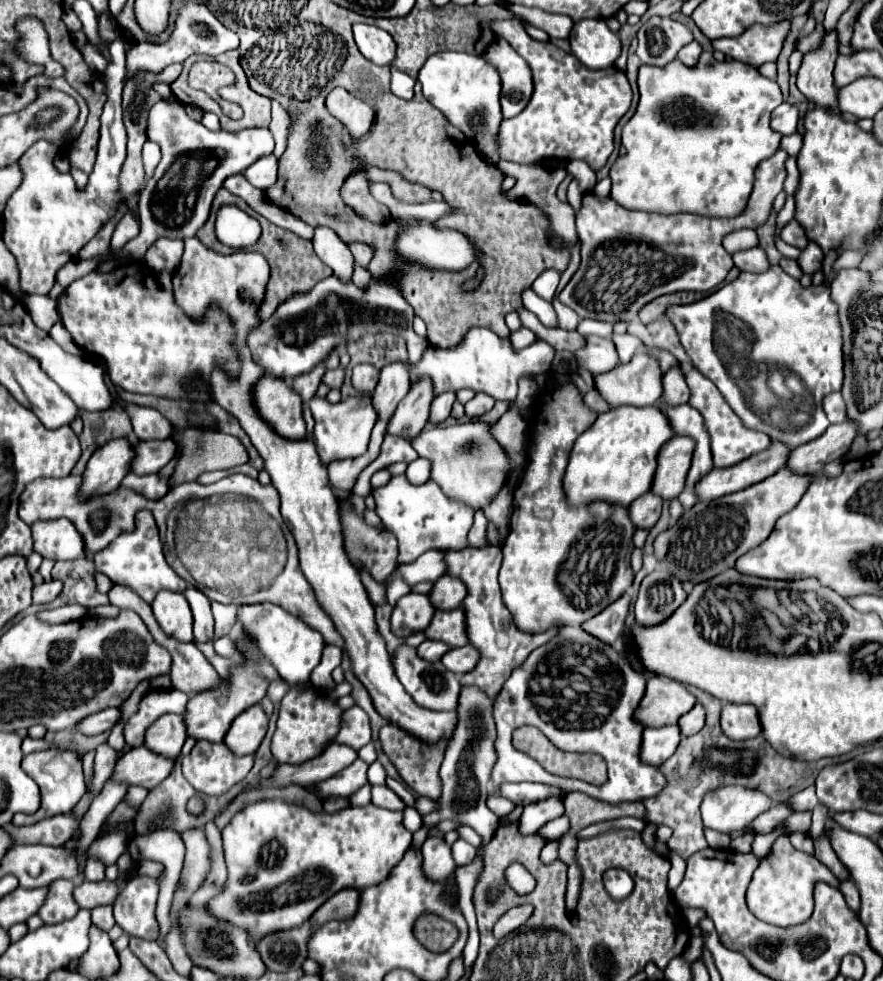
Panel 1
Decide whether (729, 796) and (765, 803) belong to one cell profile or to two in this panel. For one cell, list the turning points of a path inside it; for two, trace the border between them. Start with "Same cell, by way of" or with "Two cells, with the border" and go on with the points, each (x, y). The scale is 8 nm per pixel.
Same cell, by way of (747, 801)

